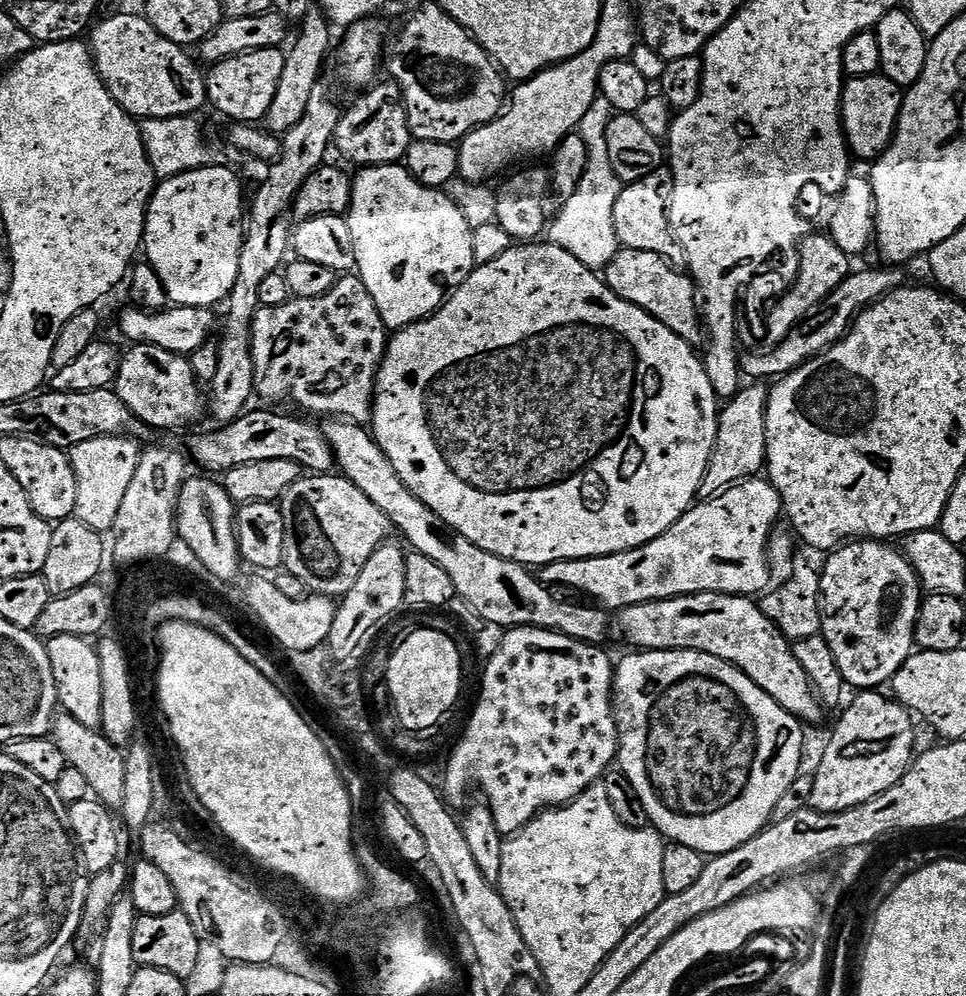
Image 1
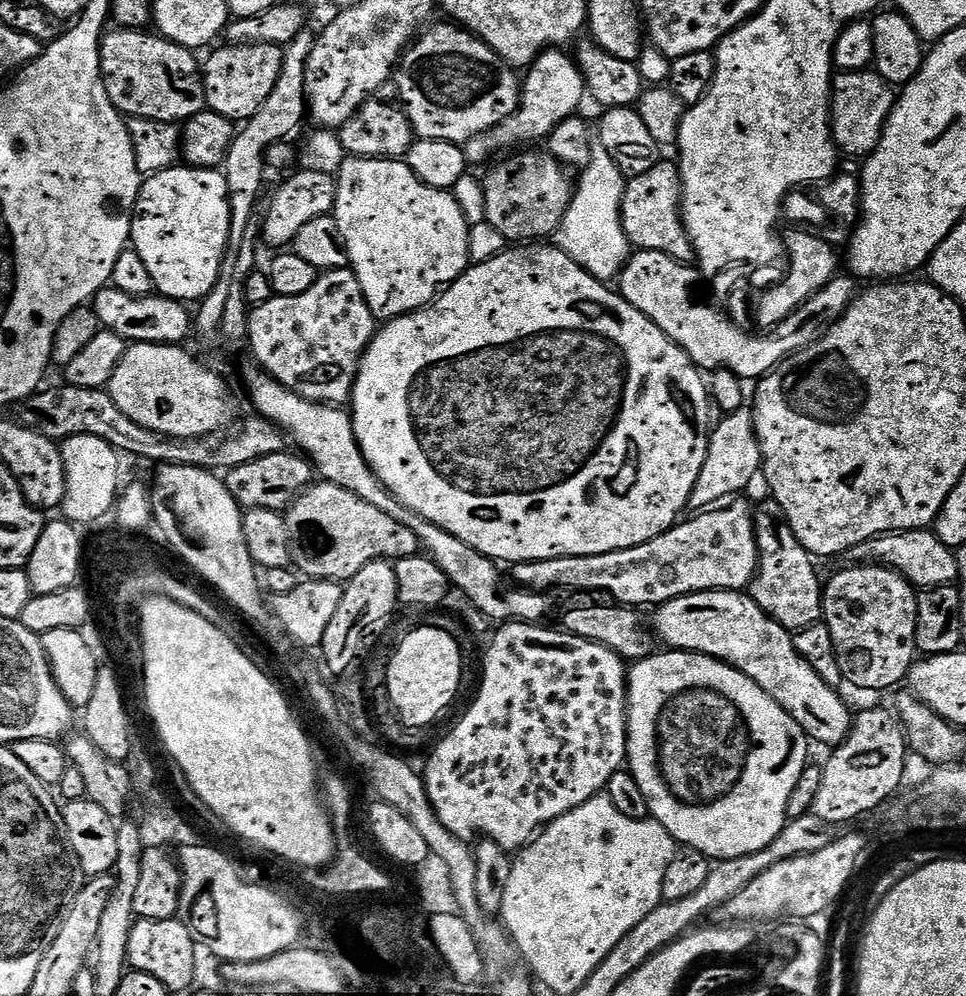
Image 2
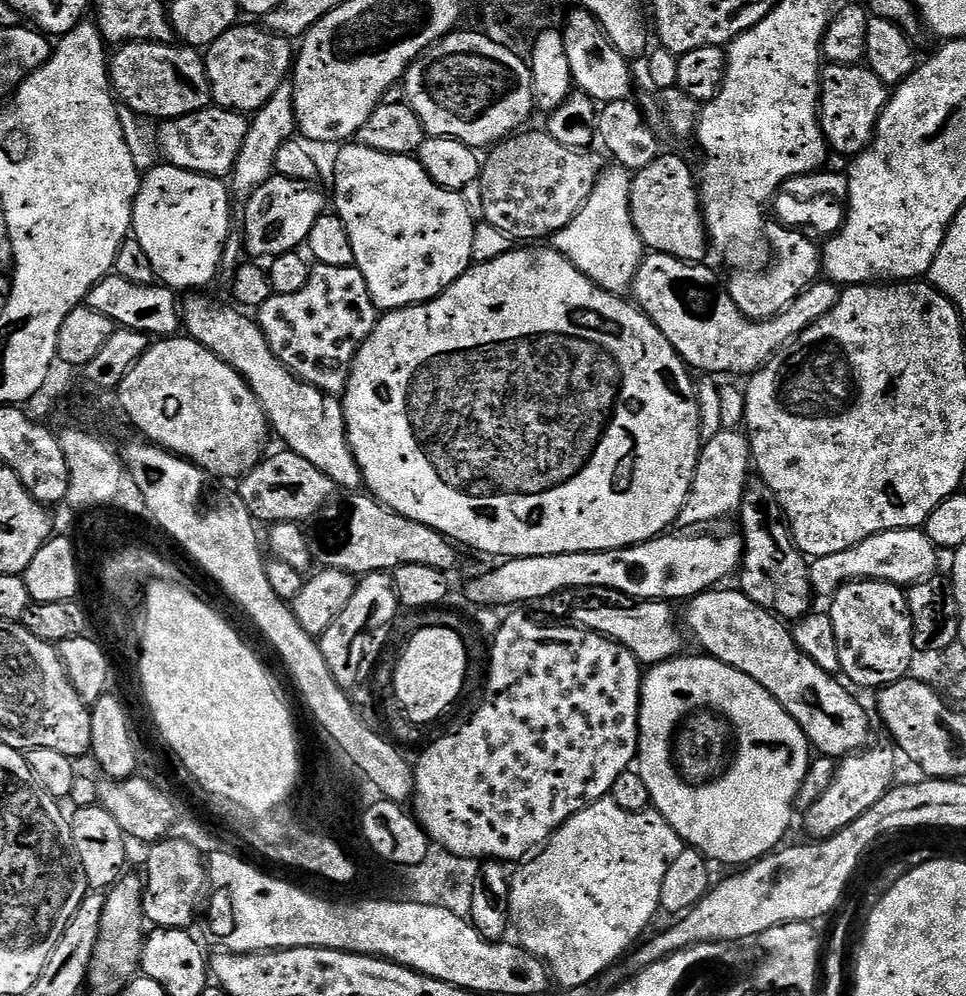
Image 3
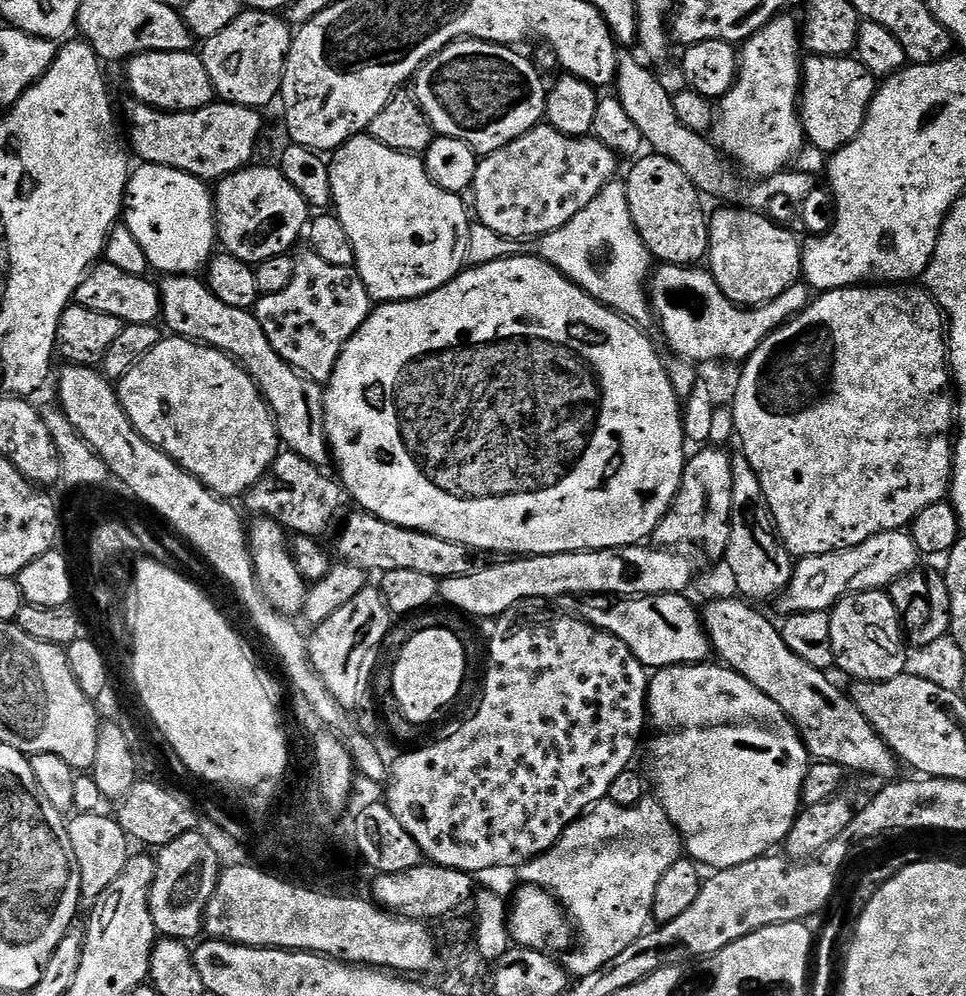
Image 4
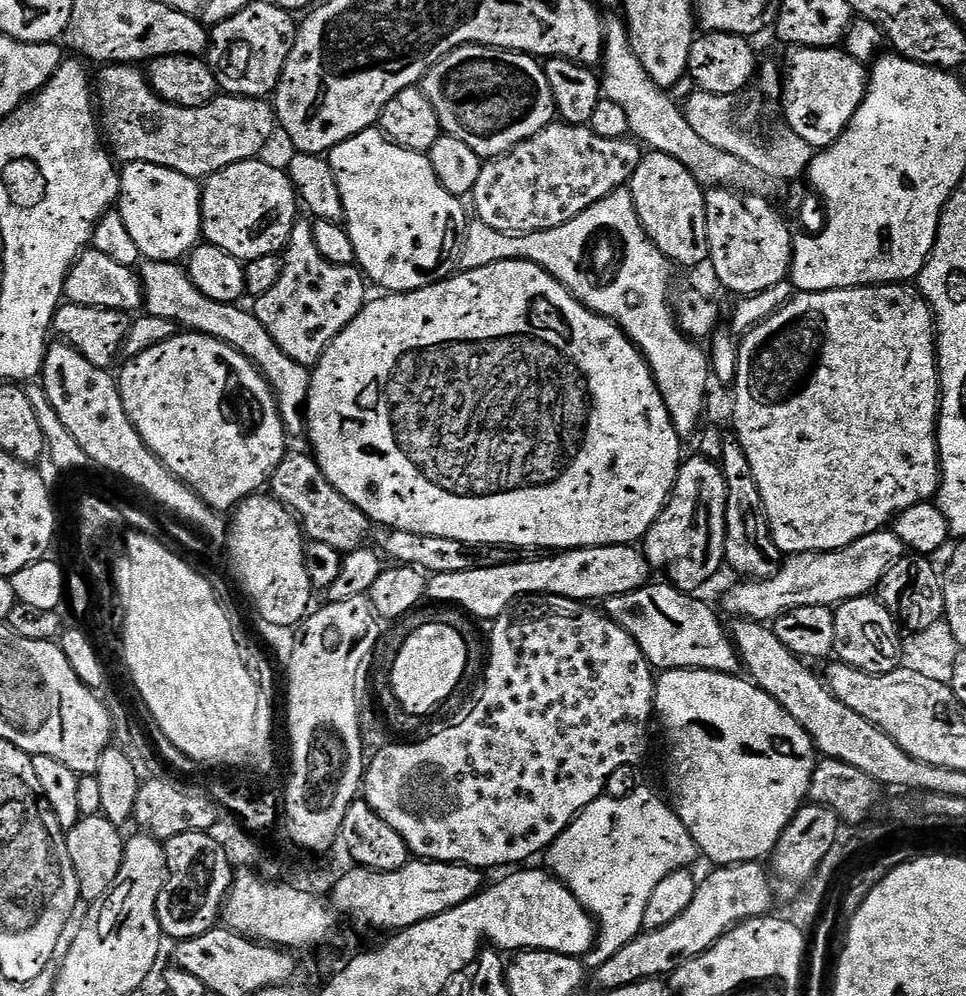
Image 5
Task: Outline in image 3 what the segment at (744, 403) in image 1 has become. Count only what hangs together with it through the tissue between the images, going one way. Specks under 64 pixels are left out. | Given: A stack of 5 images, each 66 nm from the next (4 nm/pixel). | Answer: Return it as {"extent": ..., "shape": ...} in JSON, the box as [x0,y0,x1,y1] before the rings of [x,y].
{"extent":[679,430,753,530],"shape":[[[721,430],[716,432],[712,437],[703,441],[700,449],[700,461],[696,467],[696,473],[692,479],[692,488],[688,491],[686,502],[680,511],[679,523],[685,524],[685,529],[696,530],[699,524],[712,524],[715,520],[720,520],[723,516],[739,513],[740,504],[744,500],[744,494],[750,487],[748,481],[748,468],[753,467],[752,450],[748,446],[748,437],[740,430]]]}

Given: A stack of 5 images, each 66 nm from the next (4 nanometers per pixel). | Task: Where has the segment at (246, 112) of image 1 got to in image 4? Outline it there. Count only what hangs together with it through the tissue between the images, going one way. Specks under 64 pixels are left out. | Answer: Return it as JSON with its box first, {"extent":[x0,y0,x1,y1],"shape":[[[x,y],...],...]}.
{"extent":[202,10,293,110],"shape":[[[251,10],[241,12],[222,34],[214,34],[202,44],[206,74],[210,74],[215,95],[229,104],[264,110],[272,99],[275,101],[279,97],[293,39],[293,29],[283,15]]]}

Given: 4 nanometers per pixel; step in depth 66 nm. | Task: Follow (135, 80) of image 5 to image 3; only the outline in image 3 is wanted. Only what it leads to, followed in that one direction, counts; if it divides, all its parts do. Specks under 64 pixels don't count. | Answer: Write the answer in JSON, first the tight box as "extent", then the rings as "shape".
{"extent":[159,106,249,178],"shape":[[[209,106],[200,112],[166,120],[159,125],[159,155],[175,168],[201,172],[204,176],[224,178],[231,173],[246,141],[249,117],[243,112]]]}

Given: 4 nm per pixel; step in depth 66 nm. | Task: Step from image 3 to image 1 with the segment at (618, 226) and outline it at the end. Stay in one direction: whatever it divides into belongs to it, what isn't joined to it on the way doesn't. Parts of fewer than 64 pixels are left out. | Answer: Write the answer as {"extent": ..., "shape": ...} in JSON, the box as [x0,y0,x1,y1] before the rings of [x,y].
{"extent":[546,95,621,270],"shape":[[[604,95],[596,97],[586,116],[582,118],[578,134],[586,142],[588,161],[586,174],[582,174],[582,182],[578,182],[578,190],[563,201],[560,213],[555,213],[546,236],[562,250],[574,254],[578,262],[582,262],[593,270],[603,270],[621,251],[620,239],[614,230],[614,202],[618,202],[621,182],[614,174],[614,166],[610,166],[610,154],[606,150],[606,126],[610,126],[614,109],[606,102]]]}

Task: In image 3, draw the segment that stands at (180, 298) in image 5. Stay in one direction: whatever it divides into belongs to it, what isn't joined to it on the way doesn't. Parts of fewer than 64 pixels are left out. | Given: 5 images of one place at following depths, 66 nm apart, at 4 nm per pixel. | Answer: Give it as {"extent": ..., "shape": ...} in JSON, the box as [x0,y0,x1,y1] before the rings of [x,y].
{"extent":[182,294,362,489],"shape":[[[204,294],[189,296],[192,297],[182,304],[183,331],[222,358],[222,362],[230,365],[248,383],[266,414],[271,431],[284,439],[283,447],[318,466],[326,478],[335,482],[337,489],[359,489],[362,484],[360,468],[348,445],[343,403],[327,404],[325,393],[295,376],[270,350],[259,323],[248,317],[251,315],[236,306],[227,308],[224,304],[215,304]]]}

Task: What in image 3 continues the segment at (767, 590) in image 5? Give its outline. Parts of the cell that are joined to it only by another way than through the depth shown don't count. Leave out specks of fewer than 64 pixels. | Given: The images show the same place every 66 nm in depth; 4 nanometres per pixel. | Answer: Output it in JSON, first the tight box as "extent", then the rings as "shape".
{"extent":[810,528,941,598],"shape":[[[899,528],[879,532],[858,542],[858,546],[850,546],[850,550],[815,557],[810,564],[812,590],[817,597],[831,598],[843,584],[850,584],[853,580],[885,580],[891,584],[911,586],[937,575],[939,555],[941,553],[936,544],[930,542],[923,528]]]}

